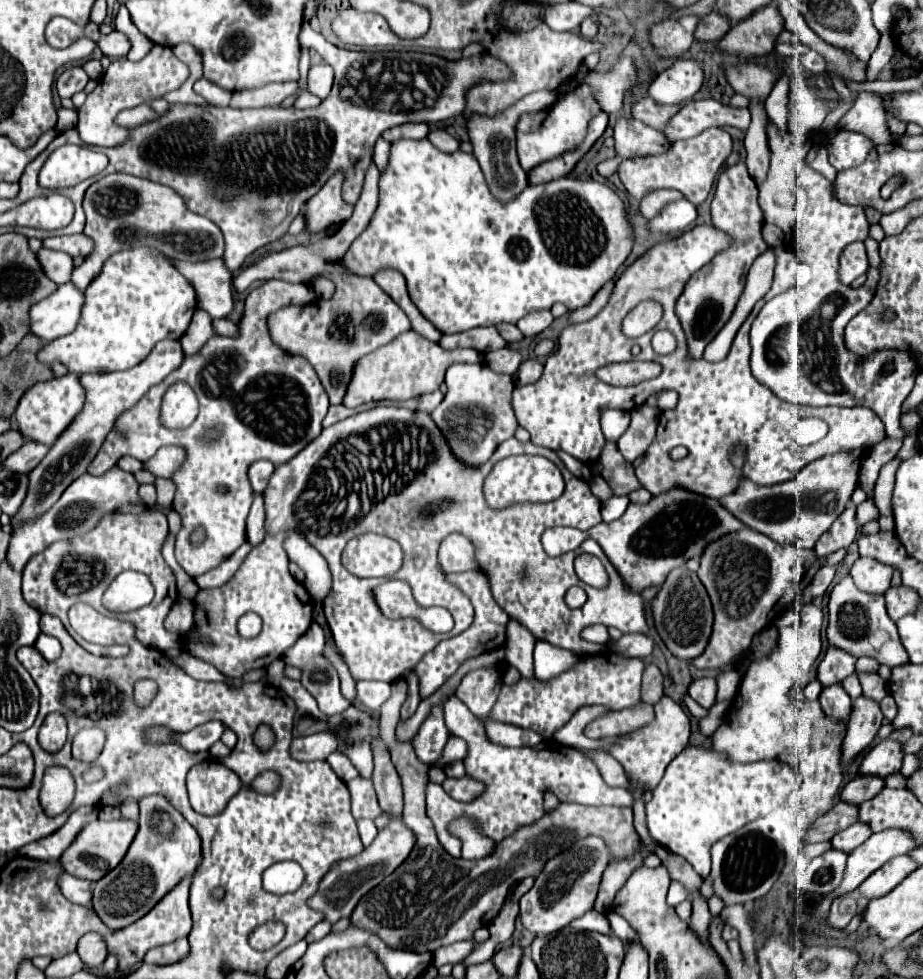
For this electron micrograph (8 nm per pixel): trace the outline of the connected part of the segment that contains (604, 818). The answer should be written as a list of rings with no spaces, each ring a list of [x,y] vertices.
[[[399,678],[393,682],[389,704],[381,708],[379,736],[389,746],[391,760],[403,782],[403,820],[415,830],[417,844],[413,854],[393,874],[389,874],[379,886],[375,886],[359,900],[355,912],[351,914],[351,924],[367,926],[371,932],[379,934],[379,938],[383,938],[387,946],[403,946],[403,938],[411,938],[411,942],[415,942],[415,952],[437,950],[441,946],[473,938],[473,932],[477,928],[489,926],[489,922],[503,908],[511,888],[527,876],[537,878],[545,864],[553,856],[563,852],[563,842],[567,850],[589,834],[601,836],[609,850],[609,864],[633,858],[643,848],[643,842],[633,828],[631,808],[589,808],[573,802],[561,802],[555,810],[545,812],[537,822],[519,826],[511,836],[497,842],[491,856],[485,856],[481,860],[453,858],[439,844],[433,822],[425,814],[423,786],[427,784],[429,766],[423,766],[423,762],[417,760],[415,750],[409,742],[399,742],[395,738],[399,708],[405,698],[407,682]]]

